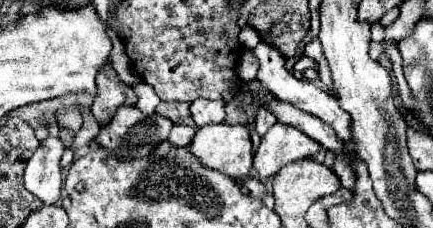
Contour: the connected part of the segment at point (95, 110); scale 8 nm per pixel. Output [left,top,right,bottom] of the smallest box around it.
[92,65,138,125]

